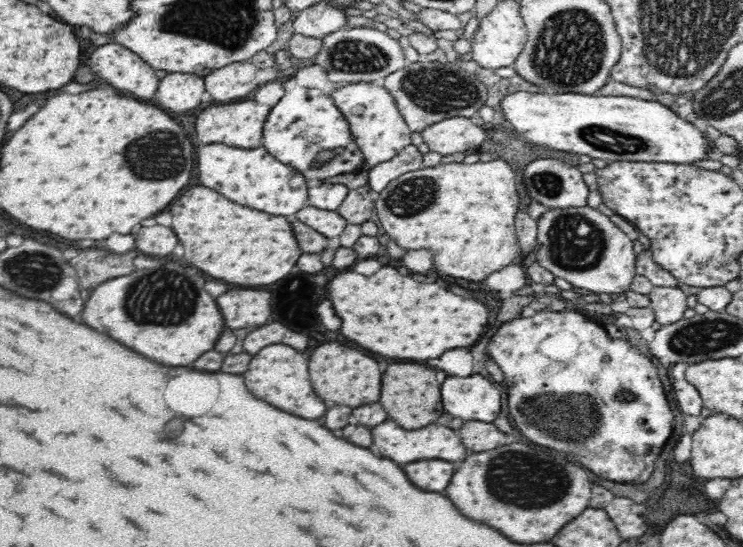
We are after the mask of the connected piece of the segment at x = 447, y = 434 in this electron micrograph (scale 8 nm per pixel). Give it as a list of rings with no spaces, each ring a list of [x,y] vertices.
[[[386,420],[382,424],[378,424],[376,428],[372,428],[372,438],[374,438],[374,446],[376,446],[376,452],[394,460],[394,462],[416,462],[416,460],[446,460],[446,462],[456,462],[456,460],[464,460],[468,456],[466,448],[462,446],[462,440],[460,436],[442,426],[442,424],[430,424],[422,430],[402,430],[396,422],[392,420]]]

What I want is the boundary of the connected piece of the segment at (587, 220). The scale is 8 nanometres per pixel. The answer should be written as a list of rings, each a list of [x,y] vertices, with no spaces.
[[[588,206],[549,208],[537,219],[537,239],[531,255],[533,261],[549,270],[555,277],[564,278],[576,288],[584,288],[599,295],[620,294],[631,290],[637,275],[637,256],[632,249],[632,240],[612,221],[597,209]]]

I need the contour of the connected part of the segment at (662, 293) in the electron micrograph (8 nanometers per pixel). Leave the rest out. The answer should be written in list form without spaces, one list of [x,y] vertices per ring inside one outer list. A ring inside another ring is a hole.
[[[654,287],[653,292],[647,295],[650,300],[649,308],[655,313],[658,321],[666,326],[673,321],[678,321],[683,313],[689,308],[687,297],[682,290],[671,287]]]

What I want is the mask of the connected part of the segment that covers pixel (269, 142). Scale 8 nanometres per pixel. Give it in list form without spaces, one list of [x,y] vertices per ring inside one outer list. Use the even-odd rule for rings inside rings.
[[[295,78],[284,82],[283,85],[285,88],[284,96],[271,107],[266,117],[266,124],[264,124],[264,146],[266,146],[268,152],[278,161],[302,173],[302,176],[306,177],[309,183],[317,183],[325,178],[332,178],[332,176],[338,176],[338,174],[346,174],[362,169],[364,155],[354,144],[349,129],[349,122],[345,119],[341,110],[334,104],[330,95],[317,88],[306,88],[296,83]],[[338,148],[342,150],[340,154],[334,156],[328,163],[318,168],[314,167],[314,160],[316,160],[318,152],[322,152],[322,150],[338,150]]]

